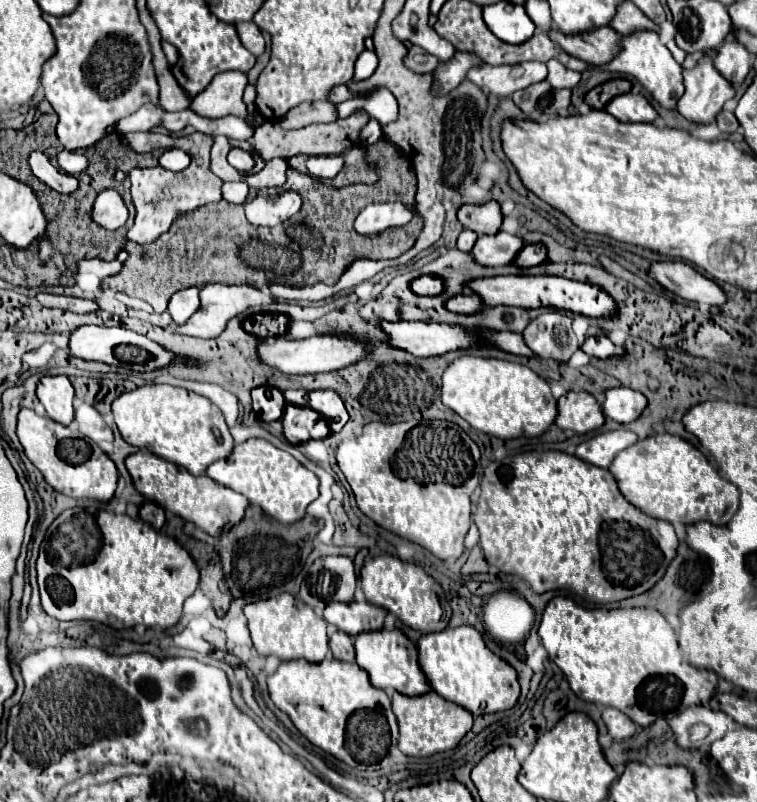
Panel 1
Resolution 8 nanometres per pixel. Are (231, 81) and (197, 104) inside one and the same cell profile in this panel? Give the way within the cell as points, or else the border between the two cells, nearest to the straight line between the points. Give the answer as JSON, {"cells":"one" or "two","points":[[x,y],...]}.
{"cells":"one","points":[[217,88]]}

